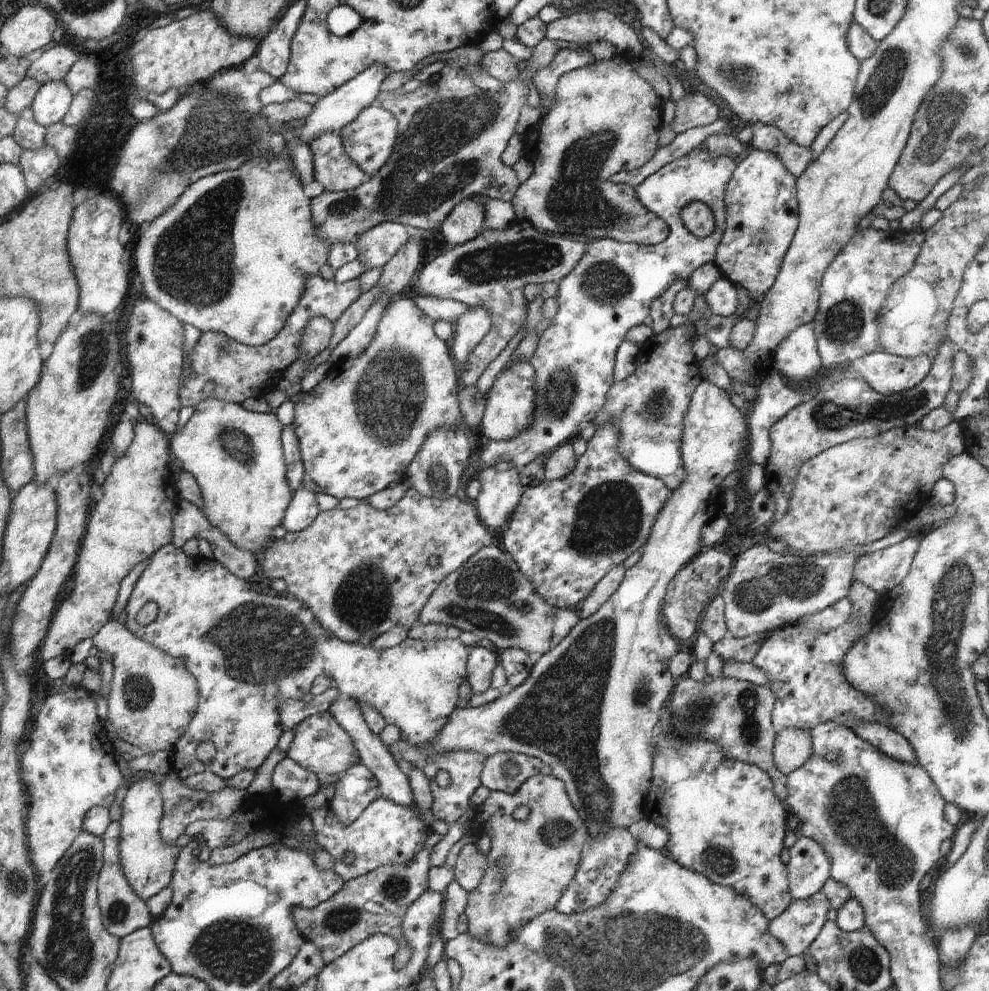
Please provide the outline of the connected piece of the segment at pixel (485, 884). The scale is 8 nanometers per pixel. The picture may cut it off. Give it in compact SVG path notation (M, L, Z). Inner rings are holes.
M539 773L528 778L514 795L490 791L488 799L472 810L476 814L471 828L490 836L491 850L487 855L489 866L480 885L470 891L467 897L464 913L468 920L467 934L482 943L502 949L521 932L523 925L544 912L555 909L575 878L581 854L586 850L591 837L584 820L567 796L564 782L553 775L544 776ZM520 806L526 806L530 810L526 821L516 821L512 817L513 811Z

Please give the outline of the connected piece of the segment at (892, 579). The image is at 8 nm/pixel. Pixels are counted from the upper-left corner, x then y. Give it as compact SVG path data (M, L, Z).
M907 537L895 546L890 546L872 554L862 556L854 570L854 581L862 582L878 594L897 588L906 579L911 563L919 548L919 539Z

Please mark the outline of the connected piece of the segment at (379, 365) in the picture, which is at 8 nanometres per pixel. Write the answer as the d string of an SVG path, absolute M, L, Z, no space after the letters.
M398 298L391 301L376 330L374 339L368 349L355 358L348 358L332 364L326 374L326 378L305 394L302 401L295 404L295 420L292 426L298 438L299 450L304 471L320 487L322 493L336 497L338 501L343 499L357 499L362 502L367 497L373 496L379 491L388 489L394 482L407 477L408 466L415 460L426 438L438 428L454 429L463 422L463 415L459 406L460 381L456 361L450 352L450 345L444 343L433 330L432 321L410 298Z

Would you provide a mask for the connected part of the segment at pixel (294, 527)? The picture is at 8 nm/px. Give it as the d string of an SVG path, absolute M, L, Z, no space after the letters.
M301 486L293 492L290 505L287 507L283 525L288 532L305 530L318 516L318 502L316 495L309 488Z

